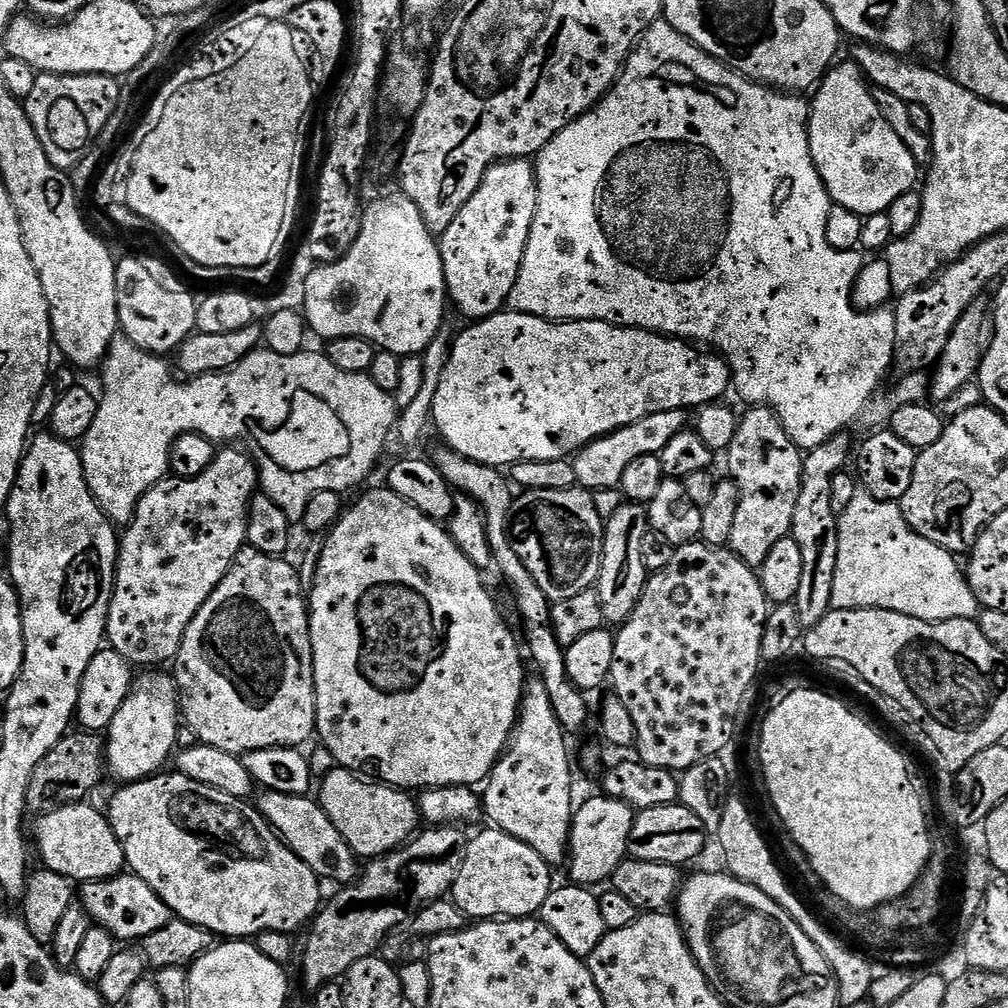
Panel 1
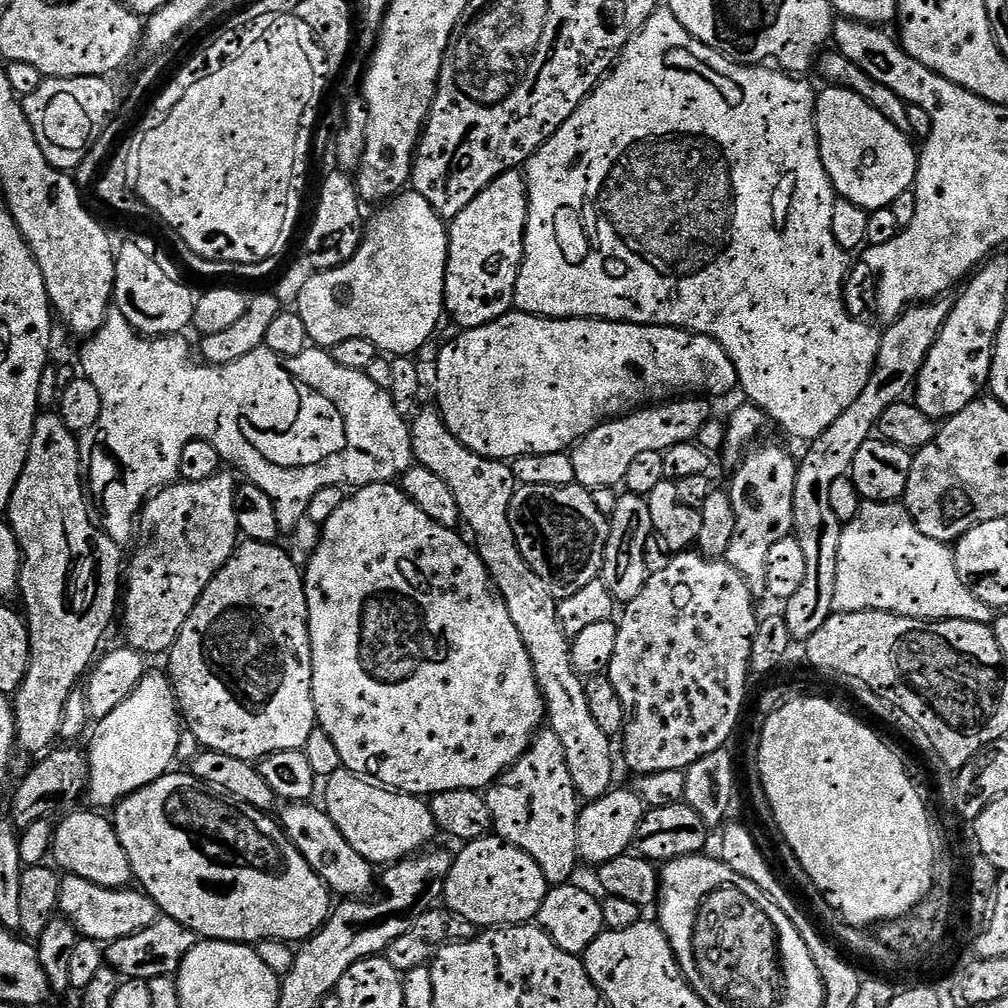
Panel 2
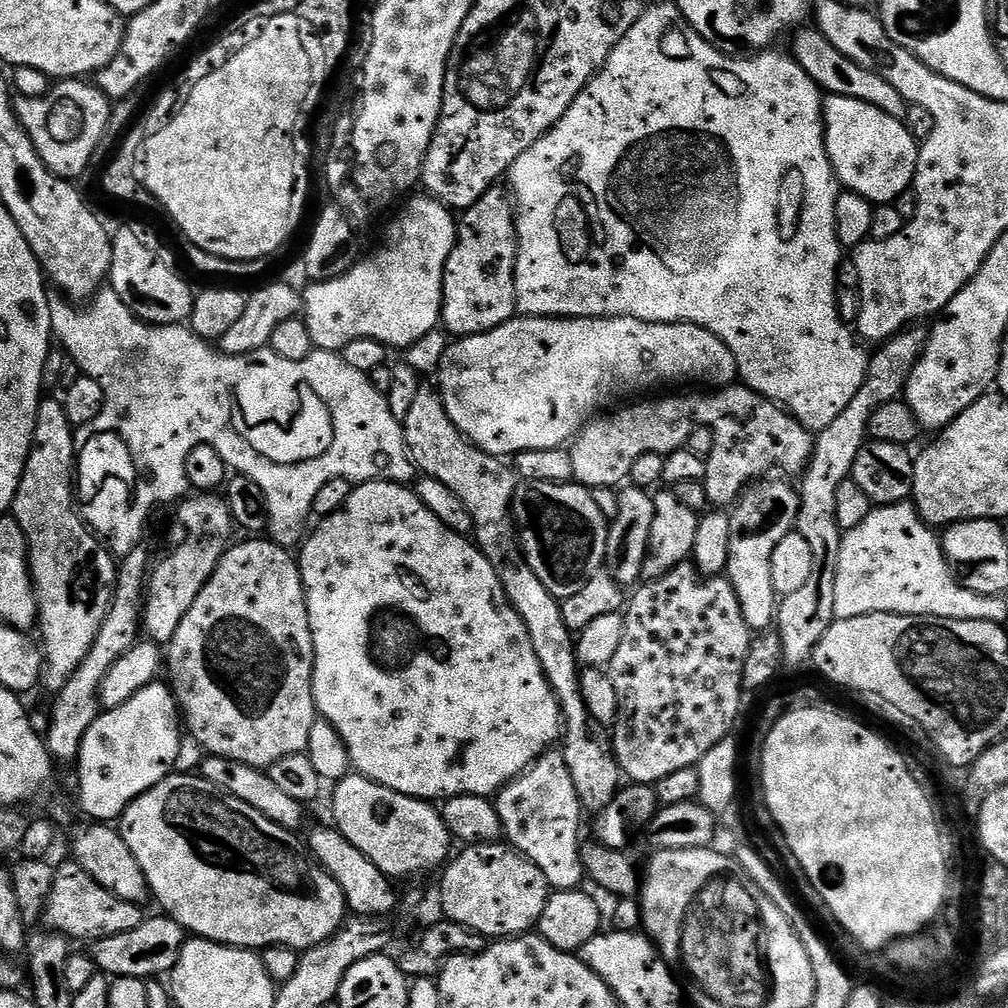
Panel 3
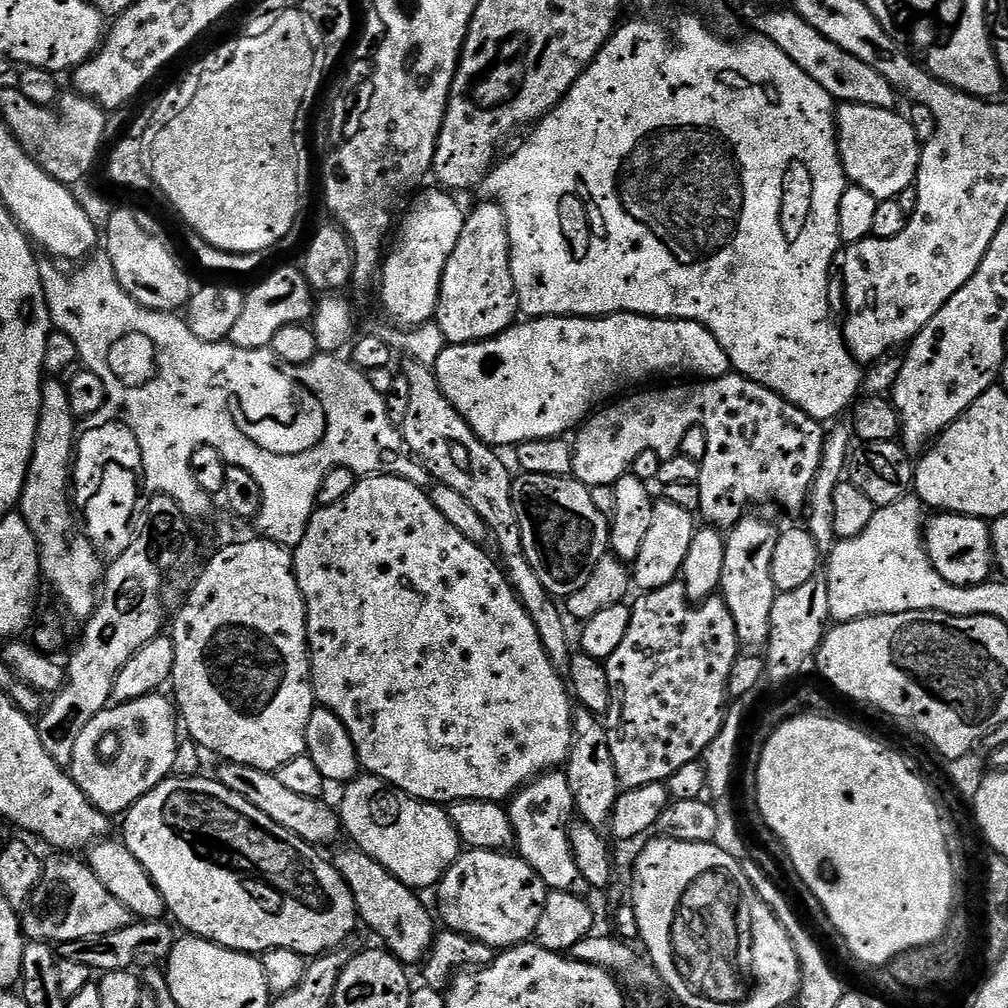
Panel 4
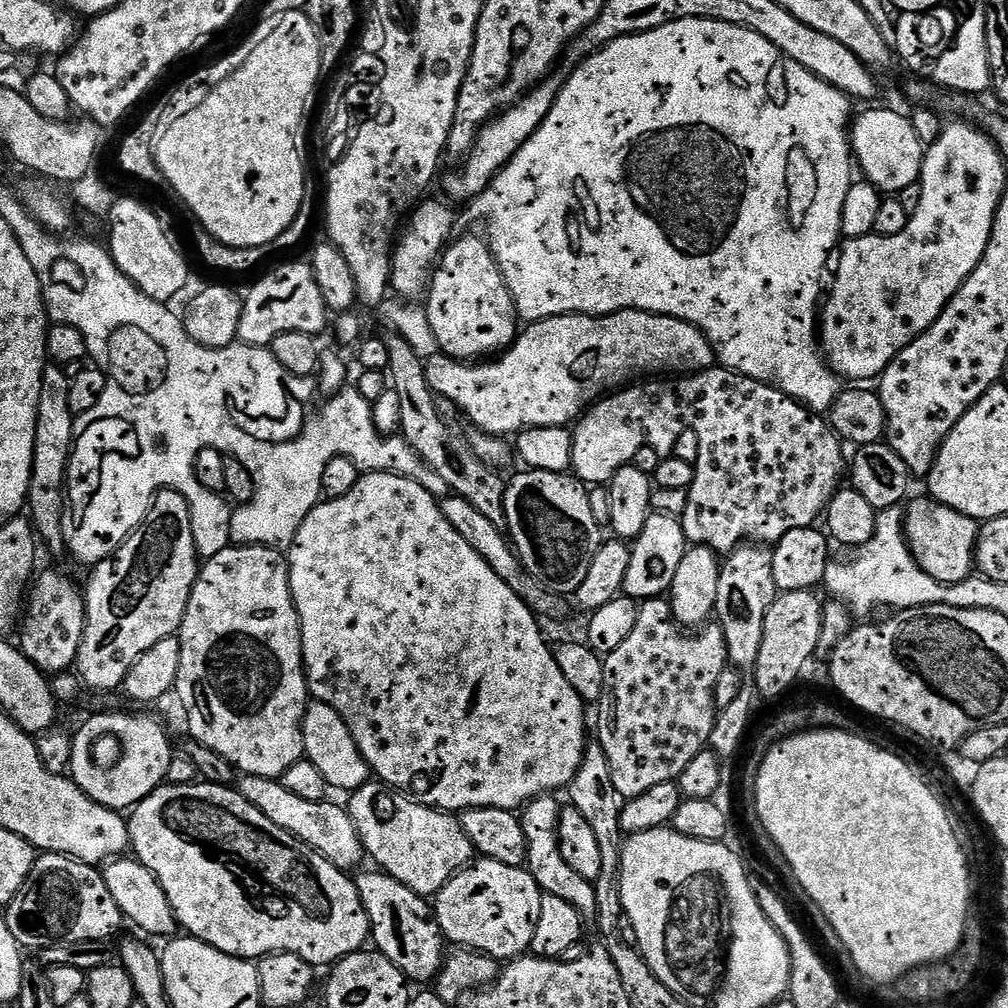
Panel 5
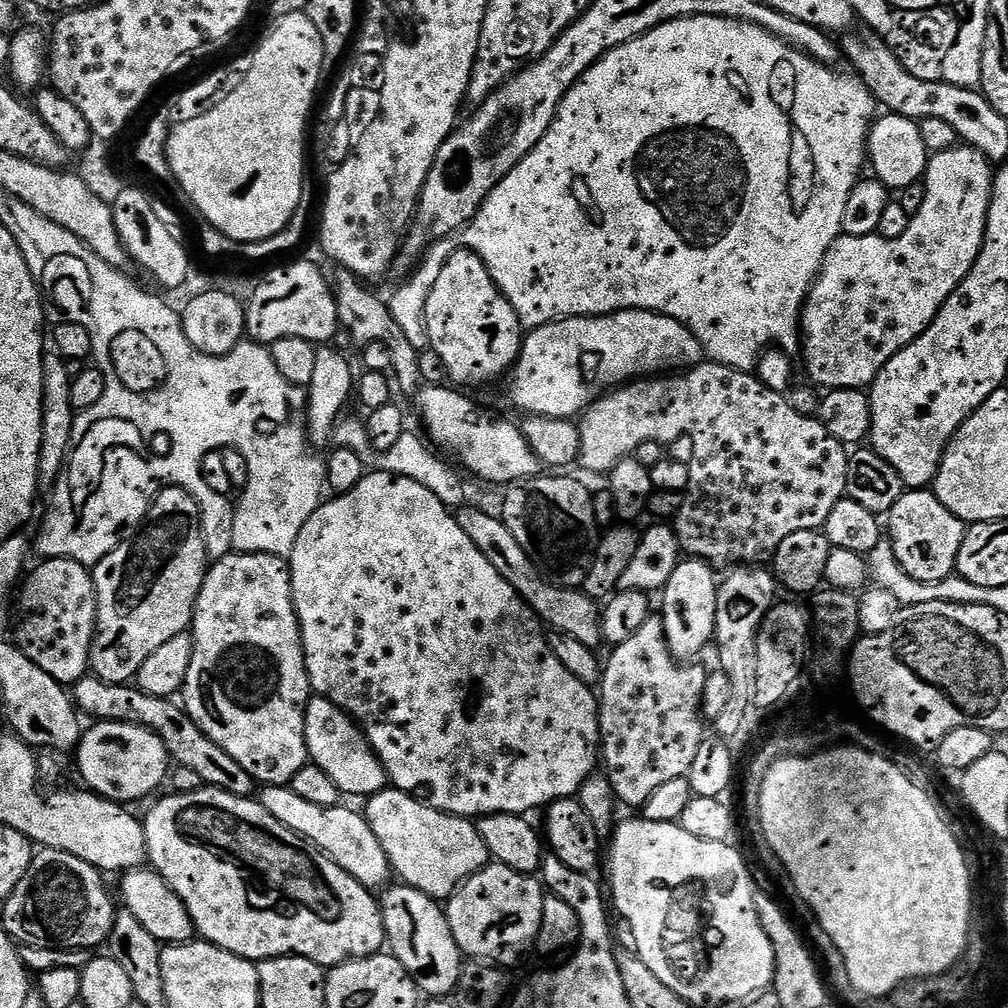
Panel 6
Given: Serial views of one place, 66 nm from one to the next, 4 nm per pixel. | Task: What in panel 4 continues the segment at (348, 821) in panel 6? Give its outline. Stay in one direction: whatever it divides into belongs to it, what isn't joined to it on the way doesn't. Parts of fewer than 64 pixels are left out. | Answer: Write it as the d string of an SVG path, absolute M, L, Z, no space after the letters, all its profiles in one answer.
M224 762L219 765L221 768L214 772L215 779L219 780L226 790L234 790L234 794L246 798L250 806L258 806L266 818L274 818L278 826L298 834L307 844L313 846L325 846L332 844L336 840L336 835L341 835L342 825L335 807L324 804L323 799L302 798L302 794L294 794L291 790L286 790L282 782L271 772L263 772L254 766L242 766L238 762Z

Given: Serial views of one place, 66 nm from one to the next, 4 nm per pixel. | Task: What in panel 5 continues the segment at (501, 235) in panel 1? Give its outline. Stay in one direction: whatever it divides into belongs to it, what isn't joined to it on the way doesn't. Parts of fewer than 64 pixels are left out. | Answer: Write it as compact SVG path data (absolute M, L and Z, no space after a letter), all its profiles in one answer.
M480 235L455 240L447 245L431 273L426 288L426 311L439 351L455 360L476 362L503 353L516 339L516 304L487 239Z

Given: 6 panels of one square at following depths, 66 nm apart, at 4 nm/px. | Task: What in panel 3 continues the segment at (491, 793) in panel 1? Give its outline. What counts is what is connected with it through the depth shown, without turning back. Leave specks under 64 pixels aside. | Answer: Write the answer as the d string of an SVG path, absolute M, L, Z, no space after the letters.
M563 751L543 752L524 773L514 777L495 793L494 803L498 818L502 818L507 843L520 855L534 862L534 866L546 874L553 889L579 889L583 885L580 883L585 883L584 863L580 861L582 809Z

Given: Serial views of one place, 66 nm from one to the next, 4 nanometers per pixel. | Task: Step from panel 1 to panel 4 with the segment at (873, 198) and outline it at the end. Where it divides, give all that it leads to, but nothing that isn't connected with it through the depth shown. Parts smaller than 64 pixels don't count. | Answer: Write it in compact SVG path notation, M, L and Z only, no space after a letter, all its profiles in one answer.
M841 103L836 109L836 140L840 144L840 161L844 175L855 187L870 190L876 200L895 200L902 190L913 187L920 165L922 142L914 134L907 115L890 108L875 108L861 104Z

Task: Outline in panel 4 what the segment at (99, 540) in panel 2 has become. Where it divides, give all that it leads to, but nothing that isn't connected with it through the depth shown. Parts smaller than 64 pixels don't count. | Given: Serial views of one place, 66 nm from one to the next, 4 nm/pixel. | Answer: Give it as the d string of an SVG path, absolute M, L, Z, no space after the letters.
M48 378L40 385L40 413L34 450L20 495L18 511L33 531L40 551L40 575L64 603L63 611L69 617L87 621L94 614L102 591L105 561L96 547L84 537L81 525L74 515L70 499L70 477L74 472L74 449L78 439L78 417L70 410L68 385L59 378Z

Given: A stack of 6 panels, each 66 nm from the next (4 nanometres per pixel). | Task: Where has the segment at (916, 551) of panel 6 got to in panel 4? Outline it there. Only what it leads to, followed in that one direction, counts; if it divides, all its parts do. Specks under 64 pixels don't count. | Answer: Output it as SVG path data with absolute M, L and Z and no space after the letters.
M940 512L927 517L922 528L924 534L924 549L932 562L932 568L942 574L946 582L958 586L961 590L973 588L976 584L989 583L991 572L994 572L994 557L992 554L992 529L987 519L979 516L959 516L956 512Z

